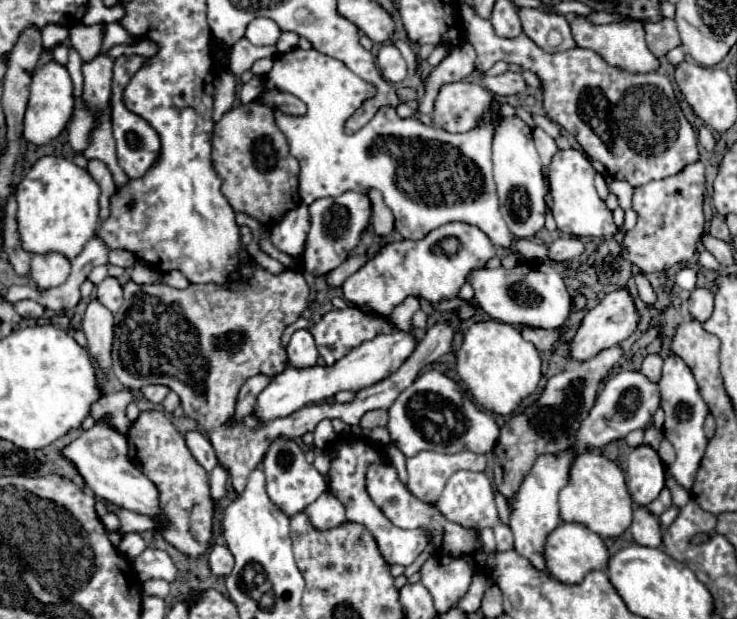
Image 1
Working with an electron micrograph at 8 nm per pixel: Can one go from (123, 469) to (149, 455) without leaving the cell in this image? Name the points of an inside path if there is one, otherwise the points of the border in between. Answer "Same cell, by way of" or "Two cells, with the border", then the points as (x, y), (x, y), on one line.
Two cells, with the border (126, 434), (132, 462), (157, 486), (161, 509), (169, 518), (170, 525), (167, 528), (159, 529)

